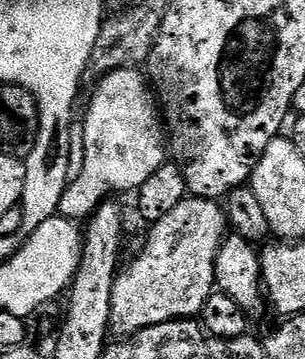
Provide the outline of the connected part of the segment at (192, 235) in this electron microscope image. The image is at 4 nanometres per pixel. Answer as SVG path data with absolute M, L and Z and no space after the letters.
M187 196L172 212L167 212L163 220L148 227L149 235L145 238L145 247L128 262L120 267L111 292L111 310L109 325L117 336L128 336L143 328L155 324L189 320L200 315L203 304L215 292L215 264L217 250L227 234L225 211L214 199Z

